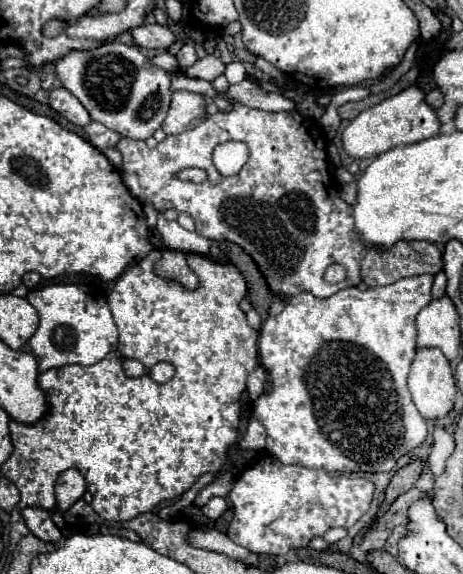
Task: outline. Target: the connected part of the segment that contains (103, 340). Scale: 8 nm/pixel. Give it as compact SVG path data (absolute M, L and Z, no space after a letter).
M50 284L42 290L32 290L26 300L40 314L40 326L26 342L26 350L38 360L38 372L66 364L90 366L118 348L118 328L110 314L106 296L92 294L92 290L76 284Z

